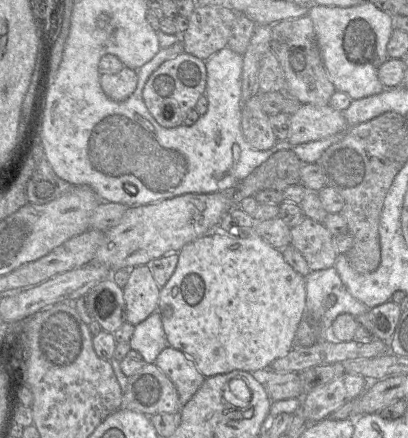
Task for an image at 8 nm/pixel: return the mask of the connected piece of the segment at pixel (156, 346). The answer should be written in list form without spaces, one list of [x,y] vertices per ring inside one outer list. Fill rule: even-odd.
[[[159,311],[135,325],[129,341],[132,350],[139,352],[147,364],[153,364],[161,351],[168,346]]]

